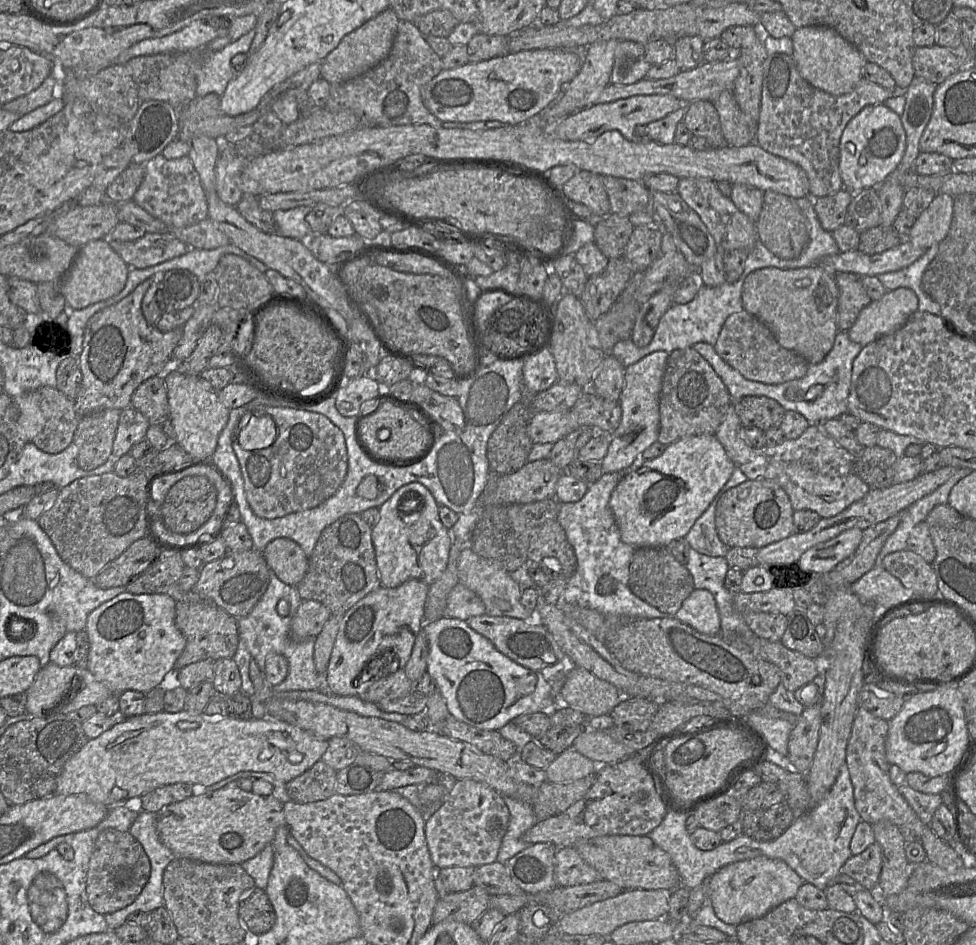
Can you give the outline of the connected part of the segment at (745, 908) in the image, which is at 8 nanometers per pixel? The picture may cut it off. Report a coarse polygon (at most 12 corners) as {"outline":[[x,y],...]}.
{"outline":[[761,856],[708,878],[708,902],[737,926],[795,898],[803,879]]}

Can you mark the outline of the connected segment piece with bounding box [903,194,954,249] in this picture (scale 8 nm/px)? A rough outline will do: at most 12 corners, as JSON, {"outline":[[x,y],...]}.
{"outline":[[936,194],[908,238],[923,249],[946,237],[954,197]]}

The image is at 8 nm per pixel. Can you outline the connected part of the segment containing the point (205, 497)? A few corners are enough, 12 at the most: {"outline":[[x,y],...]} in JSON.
{"outline":[[187,476],[166,495],[166,528],[189,534],[204,525],[217,490]]}

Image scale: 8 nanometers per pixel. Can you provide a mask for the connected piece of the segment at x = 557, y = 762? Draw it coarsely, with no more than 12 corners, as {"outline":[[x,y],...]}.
{"outline":[[570,748],[544,772],[569,784],[596,774],[598,764]]}

